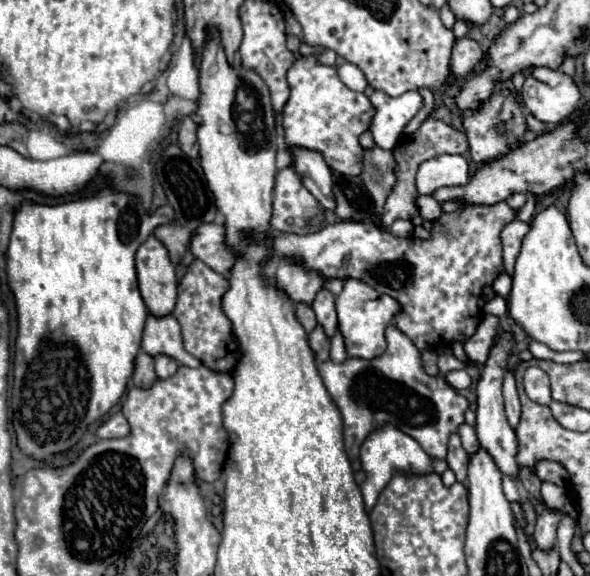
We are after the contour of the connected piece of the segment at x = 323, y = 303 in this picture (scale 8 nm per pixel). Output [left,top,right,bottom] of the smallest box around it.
[312,288,336,338]

